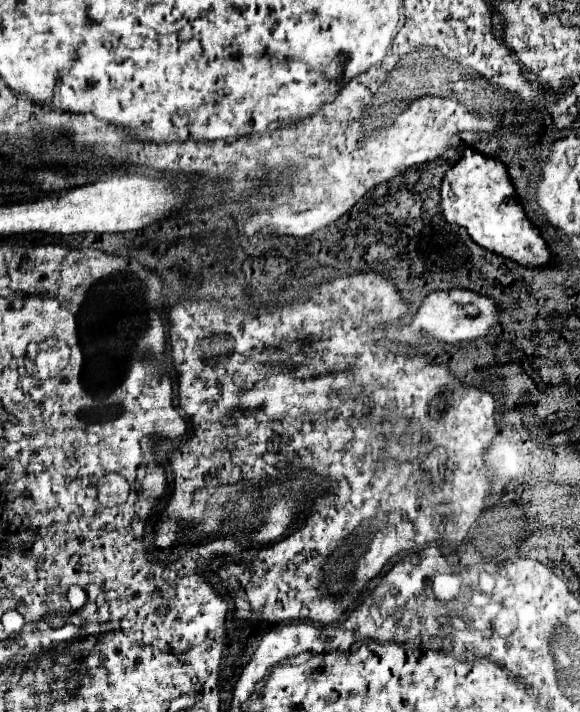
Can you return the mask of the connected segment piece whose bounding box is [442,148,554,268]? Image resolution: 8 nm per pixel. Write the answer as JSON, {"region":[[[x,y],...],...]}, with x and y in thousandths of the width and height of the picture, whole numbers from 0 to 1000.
{"region":[[[814,208],[800,211],[800,219],[762,253],[762,301],[776,315],[800,317],[821,343],[886,365],[897,374],[941,376],[955,371],[948,348],[928,317],[910,309],[897,289],[872,233],[855,222],[841,222]]]}

